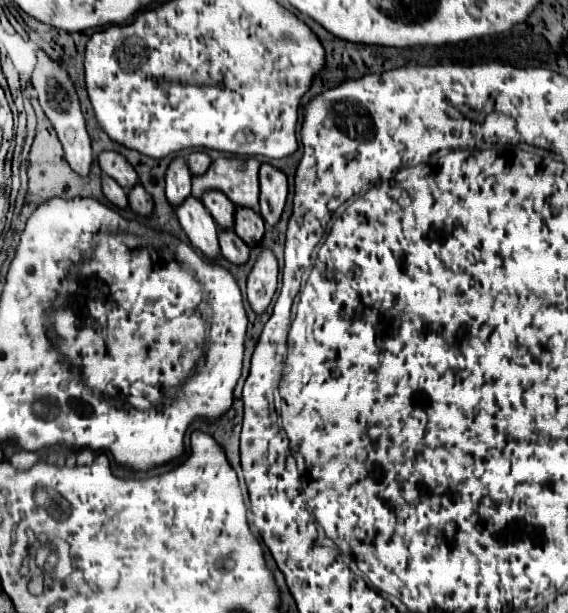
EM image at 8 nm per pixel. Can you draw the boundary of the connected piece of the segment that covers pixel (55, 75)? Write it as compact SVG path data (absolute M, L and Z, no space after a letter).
M38 50L38 66L32 72L30 82L38 94L38 102L44 110L46 118L54 126L54 130L56 130L62 146L64 146L64 156L66 156L68 164L72 166L74 172L78 172L82 176L88 174L90 164L92 164L92 148L90 148L90 138L86 132L86 120L84 120L82 108L80 108L80 100L78 100L72 78L64 70L64 66L60 66L56 60L52 60L44 50Z

